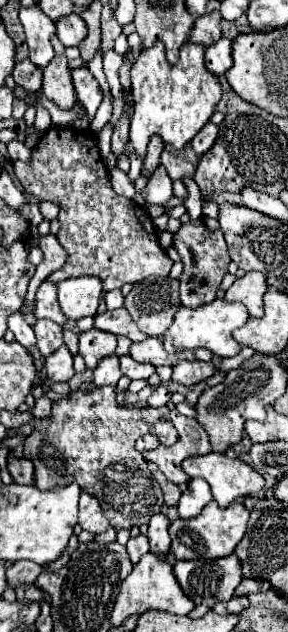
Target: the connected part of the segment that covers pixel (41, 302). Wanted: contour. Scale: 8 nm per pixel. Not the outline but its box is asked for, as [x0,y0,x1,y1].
[35,280,65,326]

